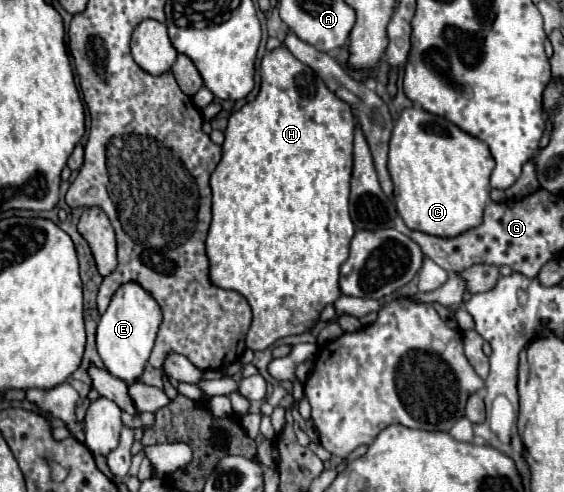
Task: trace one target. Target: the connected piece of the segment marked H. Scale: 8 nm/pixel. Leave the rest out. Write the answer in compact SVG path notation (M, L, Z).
M278 47L274 51L268 51L260 65L260 77L262 77L262 89L254 101L248 101L242 109L232 111L228 117L226 127L226 141L222 151L222 161L214 169L210 177L212 187L212 223L206 239L206 255L210 261L210 281L212 285L220 289L232 289L238 291L242 297L246 297L248 305L252 307L252 325L246 335L246 347L252 351L266 349L272 343L276 343L282 337L306 333L316 325L316 319L324 305L334 303L340 297L338 289L338 273L340 265L348 259L348 247L354 237L354 225L348 213L348 195L350 195L350 175L352 175L352 139L354 139L354 127L356 119L352 115L352 109L348 103L338 99L324 81L304 63L300 63L286 47Z

